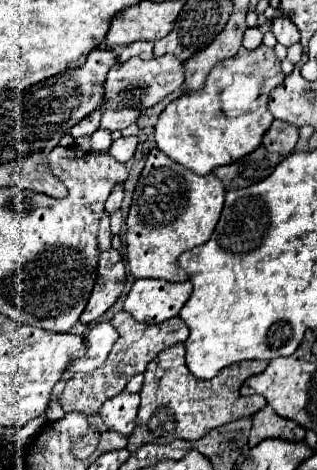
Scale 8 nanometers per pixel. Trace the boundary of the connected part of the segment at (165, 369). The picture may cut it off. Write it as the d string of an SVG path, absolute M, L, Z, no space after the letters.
M182 343L172 345L172 347L164 349L148 365L148 369L144 373L144 387L140 391L142 403L138 409L136 429L128 439L130 453L134 453L138 447L142 447L146 443L164 445L174 439L184 439L184 441L202 439L212 429L222 427L230 421L238 421L242 417L252 417L266 405L266 399L260 395L242 397L240 387L248 377L262 373L266 369L268 361L240 361L240 363L234 363L234 365L222 369L222 373L218 373L218 377L214 377L210 381L200 381L188 371L184 353L186 353L186 349Z

